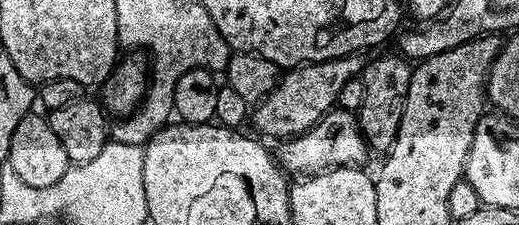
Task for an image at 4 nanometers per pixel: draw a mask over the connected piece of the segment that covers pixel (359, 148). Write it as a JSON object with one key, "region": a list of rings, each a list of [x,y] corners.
{"region":[[[334,108],[313,125],[306,134],[297,134],[280,143],[281,151],[275,157],[282,167],[293,176],[312,176],[337,166],[360,167],[361,161],[371,150],[365,141],[358,119],[348,110]]]}

